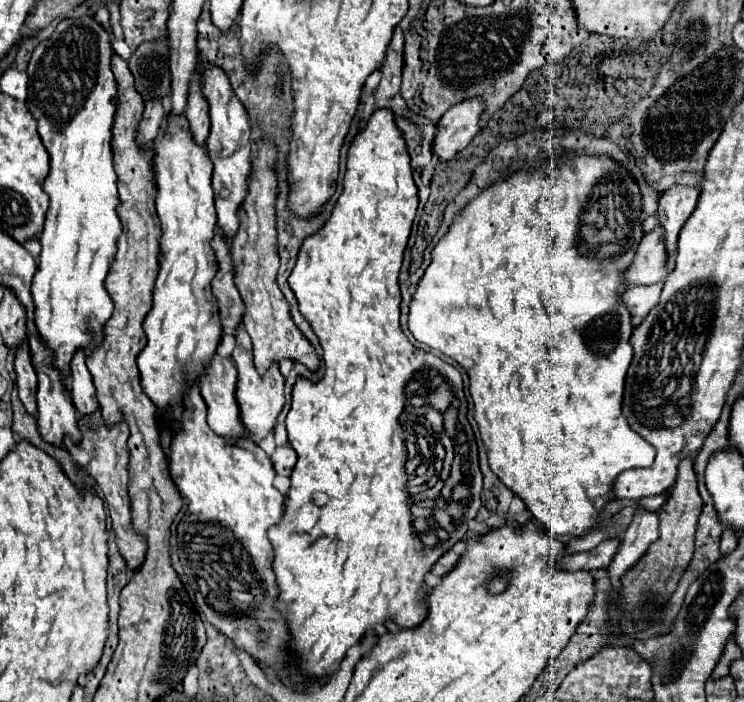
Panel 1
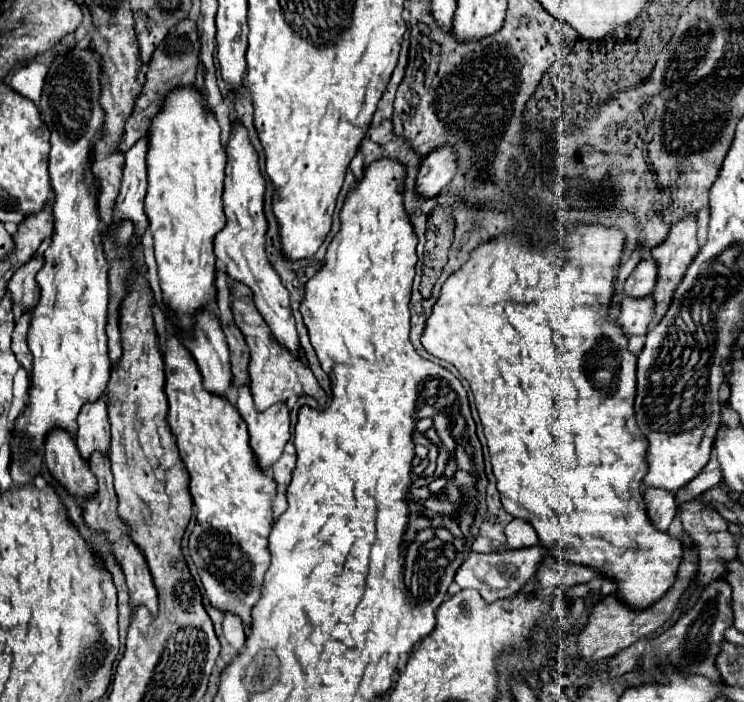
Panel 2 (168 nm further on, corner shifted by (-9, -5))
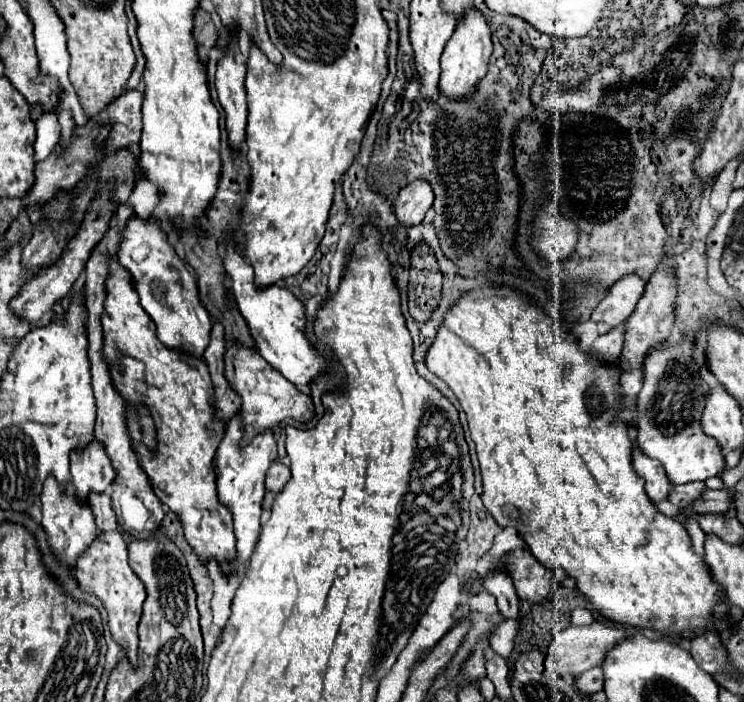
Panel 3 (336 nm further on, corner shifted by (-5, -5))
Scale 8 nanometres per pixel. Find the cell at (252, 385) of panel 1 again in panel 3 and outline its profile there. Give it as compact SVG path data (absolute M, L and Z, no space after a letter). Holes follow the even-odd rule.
M236 414L230 422L228 422L228 430L224 434L222 444L216 450L216 476L218 476L218 496L220 502L226 504L232 510L234 516L234 532L236 532L236 548L238 548L238 556L230 568L230 572L238 572L244 564L244 560L248 560L254 552L254 546L258 542L260 536L260 516L262 516L262 500L264 500L264 476L266 470L270 468L270 464L278 458L278 444L276 444L276 436L272 430L264 430L262 434L256 434L246 446L242 446L242 416Z

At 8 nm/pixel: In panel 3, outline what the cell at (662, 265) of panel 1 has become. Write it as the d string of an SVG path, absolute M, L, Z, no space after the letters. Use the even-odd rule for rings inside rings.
M628 274L626 278L620 278L608 292L608 296L596 306L592 312L594 322L606 322L610 326L624 324L626 318L634 312L638 300L642 298L646 280Z

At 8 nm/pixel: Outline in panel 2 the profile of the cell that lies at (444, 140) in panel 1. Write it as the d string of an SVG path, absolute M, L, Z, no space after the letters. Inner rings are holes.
M446 146L426 156L416 176L416 194L420 198L436 198L454 178L454 152Z

